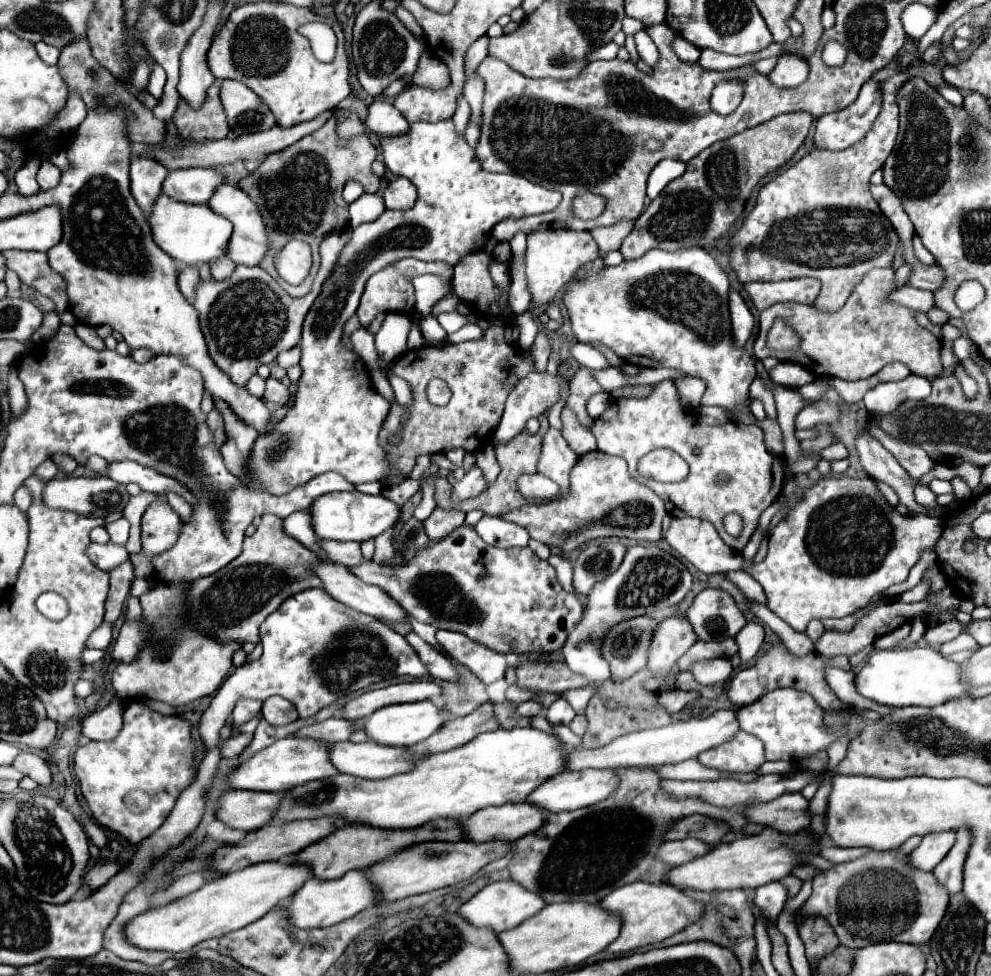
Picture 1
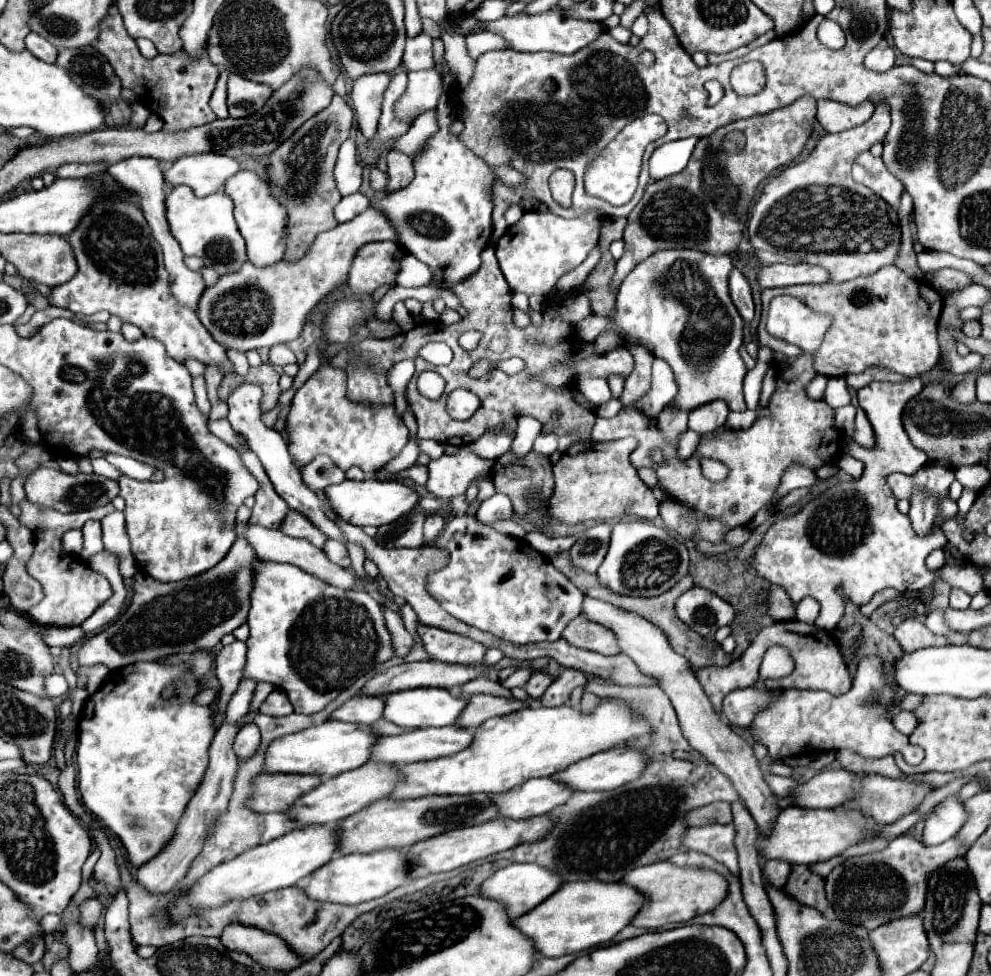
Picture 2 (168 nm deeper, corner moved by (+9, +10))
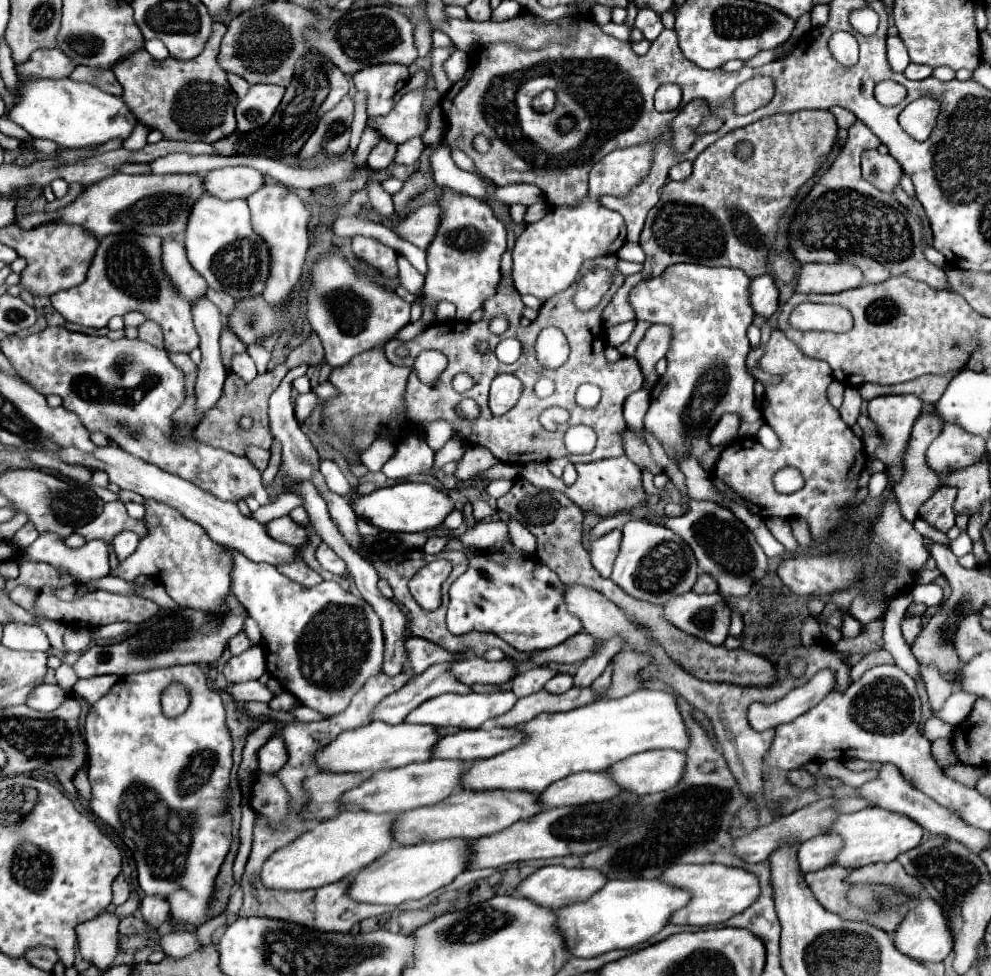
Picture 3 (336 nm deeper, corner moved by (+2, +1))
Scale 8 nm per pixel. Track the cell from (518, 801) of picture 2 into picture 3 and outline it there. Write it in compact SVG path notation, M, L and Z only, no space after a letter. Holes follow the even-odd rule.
M585 771L551 783L539 795L539 805L543 809L555 809L555 807L567 807L567 805L599 803L615 797L617 793L619 793L619 787L613 783L609 771L601 771L601 773Z

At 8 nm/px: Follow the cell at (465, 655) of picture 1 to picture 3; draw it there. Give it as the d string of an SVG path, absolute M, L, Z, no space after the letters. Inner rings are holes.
M409 635L407 637L407 653L409 653L409 661L415 673L423 673L425 669L429 669L431 665L437 663L451 663L453 659L457 659L457 653L451 653L423 637L415 637Z

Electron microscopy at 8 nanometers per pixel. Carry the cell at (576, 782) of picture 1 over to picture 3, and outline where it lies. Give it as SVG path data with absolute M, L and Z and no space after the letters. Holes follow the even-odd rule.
M657 749L631 755L609 767L621 791L647 795L675 787L683 775L685 755L675 749Z

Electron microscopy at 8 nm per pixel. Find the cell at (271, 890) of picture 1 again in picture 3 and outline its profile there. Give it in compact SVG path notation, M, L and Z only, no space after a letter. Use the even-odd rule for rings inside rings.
M343 811L335 819L321 821L293 843L275 851L261 867L259 879L267 889L305 891L337 883L347 875L363 869L389 847L393 847L391 823L395 815L375 815L369 811Z

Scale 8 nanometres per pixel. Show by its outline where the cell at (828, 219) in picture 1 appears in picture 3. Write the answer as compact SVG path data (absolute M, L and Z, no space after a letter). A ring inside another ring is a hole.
M855 123L849 129L847 143L831 167L821 175L809 195L799 203L793 215L787 241L789 251L799 263L847 263L863 271L865 283L883 283L885 279L907 275L925 281L935 289L947 289L945 273L931 265L923 255L921 221L909 213L893 195L865 183L859 169L859 157L867 149L877 149L881 141L863 125Z

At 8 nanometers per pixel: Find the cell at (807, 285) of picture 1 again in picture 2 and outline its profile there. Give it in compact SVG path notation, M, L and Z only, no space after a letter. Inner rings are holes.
M772 264L760 270L760 286L776 288L776 286L792 286L792 284L824 284L830 276L824 268L812 264Z

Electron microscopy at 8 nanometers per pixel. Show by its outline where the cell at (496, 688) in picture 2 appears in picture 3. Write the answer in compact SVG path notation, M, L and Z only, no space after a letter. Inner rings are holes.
M451 663L435 665L423 671L421 675L415 675L409 679L399 691L387 695L371 713L371 721L383 721L383 723L401 723L409 711L413 711L423 701L443 695L443 693L471 693L471 687L459 683L457 679L451 679L447 675L447 667Z

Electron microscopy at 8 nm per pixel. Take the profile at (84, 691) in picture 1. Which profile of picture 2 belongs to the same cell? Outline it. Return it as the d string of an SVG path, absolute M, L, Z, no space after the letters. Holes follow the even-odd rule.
M50 674L44 682L44 688L46 688L48 698L58 698L58 696L64 696L68 692L68 684L66 684L66 678L62 674Z

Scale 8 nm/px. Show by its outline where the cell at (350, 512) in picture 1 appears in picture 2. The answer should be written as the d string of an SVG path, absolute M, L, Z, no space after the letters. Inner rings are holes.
M344 480L340 484L328 486L324 492L330 498L336 514L340 514L340 518L344 518L346 522L352 522L354 526L384 526L388 522L394 522L402 514L408 514L420 500L416 488L406 486L402 480Z

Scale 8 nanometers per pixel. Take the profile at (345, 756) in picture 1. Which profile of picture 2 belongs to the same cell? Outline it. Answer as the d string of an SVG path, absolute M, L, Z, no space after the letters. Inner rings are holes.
M456 724L444 726L440 730L432 728L432 730L414 730L400 736L382 736L372 750L372 760L386 762L386 764L410 764L410 762L420 762L420 760L434 760L442 756L452 756L468 748L472 740L474 740L474 730L468 730Z

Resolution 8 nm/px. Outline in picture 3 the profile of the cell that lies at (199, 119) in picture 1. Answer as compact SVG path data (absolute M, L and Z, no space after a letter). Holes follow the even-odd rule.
M215 21L203 53L189 61L179 61L173 57L155 61L145 49L139 49L113 65L113 73L123 85L123 101L131 107L137 121L151 129L159 129L165 139L173 141L215 143L215 139L235 131L233 111L237 97L227 83L227 73L217 63L219 43L225 31L227 27Z

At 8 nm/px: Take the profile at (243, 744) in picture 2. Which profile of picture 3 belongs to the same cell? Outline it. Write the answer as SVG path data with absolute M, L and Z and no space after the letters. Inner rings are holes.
M273 735L259 751L257 751L257 761L259 761L259 771L263 773L277 773L285 761L287 761L287 749L283 739L279 735Z

